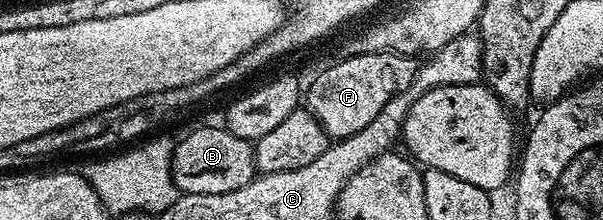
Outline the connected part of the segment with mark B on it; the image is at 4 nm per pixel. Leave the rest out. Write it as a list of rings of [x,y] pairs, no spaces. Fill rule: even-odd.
[[[224,126],[199,127],[177,141],[172,155],[174,186],[189,194],[226,194],[239,190],[257,175],[252,142],[240,139]]]

